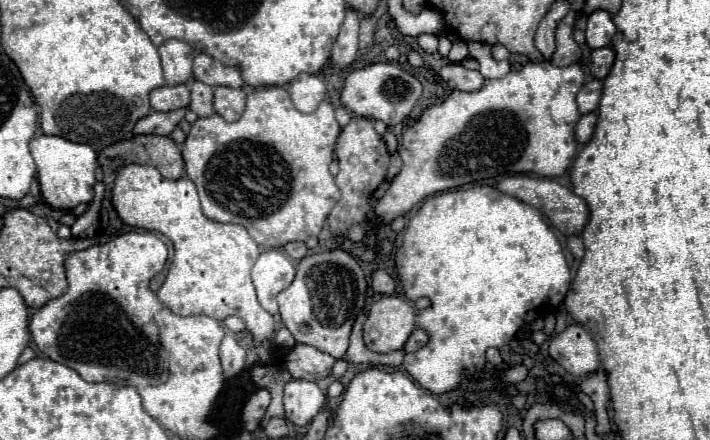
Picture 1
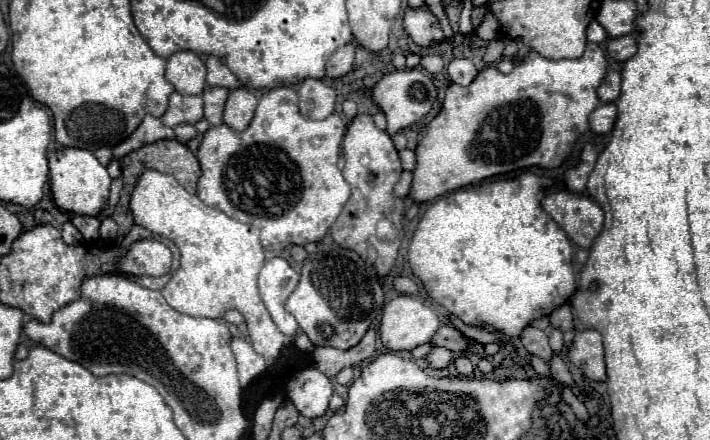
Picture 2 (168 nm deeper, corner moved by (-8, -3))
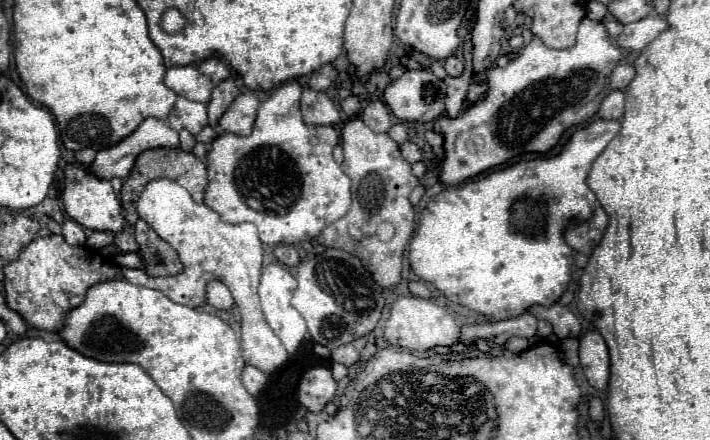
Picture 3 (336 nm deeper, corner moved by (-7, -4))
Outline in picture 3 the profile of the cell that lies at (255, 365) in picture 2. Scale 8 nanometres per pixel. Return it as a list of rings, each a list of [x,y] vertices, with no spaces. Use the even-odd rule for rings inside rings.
[[[245,364],[243,372],[241,372],[241,382],[243,382],[243,386],[247,388],[247,392],[251,396],[257,396],[261,392],[261,388],[265,386],[265,382],[267,382],[267,374],[261,372],[259,368],[251,366],[251,364]]]

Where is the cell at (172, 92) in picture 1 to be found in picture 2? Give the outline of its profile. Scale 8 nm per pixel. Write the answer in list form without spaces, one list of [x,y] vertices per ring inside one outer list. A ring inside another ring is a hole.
[[[172,93],[170,95],[170,107],[162,117],[162,123],[168,127],[176,127],[180,123],[190,123],[194,125],[196,121],[200,121],[204,117],[204,105],[202,105],[202,97],[198,95],[180,95],[180,93]]]

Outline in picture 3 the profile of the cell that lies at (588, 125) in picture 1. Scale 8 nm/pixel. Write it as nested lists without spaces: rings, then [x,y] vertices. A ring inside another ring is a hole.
[[[619,90],[609,92],[605,96],[601,108],[599,108],[599,118],[603,118],[603,120],[621,120],[621,116],[623,116],[623,100],[625,100],[623,92],[619,92]]]

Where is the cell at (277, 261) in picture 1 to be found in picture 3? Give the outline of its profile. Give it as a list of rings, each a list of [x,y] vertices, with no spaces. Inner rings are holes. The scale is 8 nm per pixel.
[[[273,262],[265,266],[261,274],[261,284],[259,284],[263,314],[269,326],[273,328],[273,332],[281,338],[289,354],[297,350],[297,346],[307,334],[305,320],[291,306],[295,288],[297,288],[297,280],[281,262]]]

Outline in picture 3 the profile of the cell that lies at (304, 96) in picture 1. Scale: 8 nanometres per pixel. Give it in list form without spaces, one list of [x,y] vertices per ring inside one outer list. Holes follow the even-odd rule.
[[[303,88],[301,112],[307,124],[337,124],[339,112],[325,92],[315,92],[313,88]]]

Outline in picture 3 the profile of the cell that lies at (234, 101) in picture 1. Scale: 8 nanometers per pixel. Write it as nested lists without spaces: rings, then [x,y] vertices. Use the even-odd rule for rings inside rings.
[[[253,92],[239,94],[231,102],[227,112],[221,116],[219,128],[223,132],[233,132],[233,134],[239,134],[239,136],[249,136],[251,130],[253,130],[253,124],[255,124],[257,108],[259,108],[259,100],[255,98]]]

